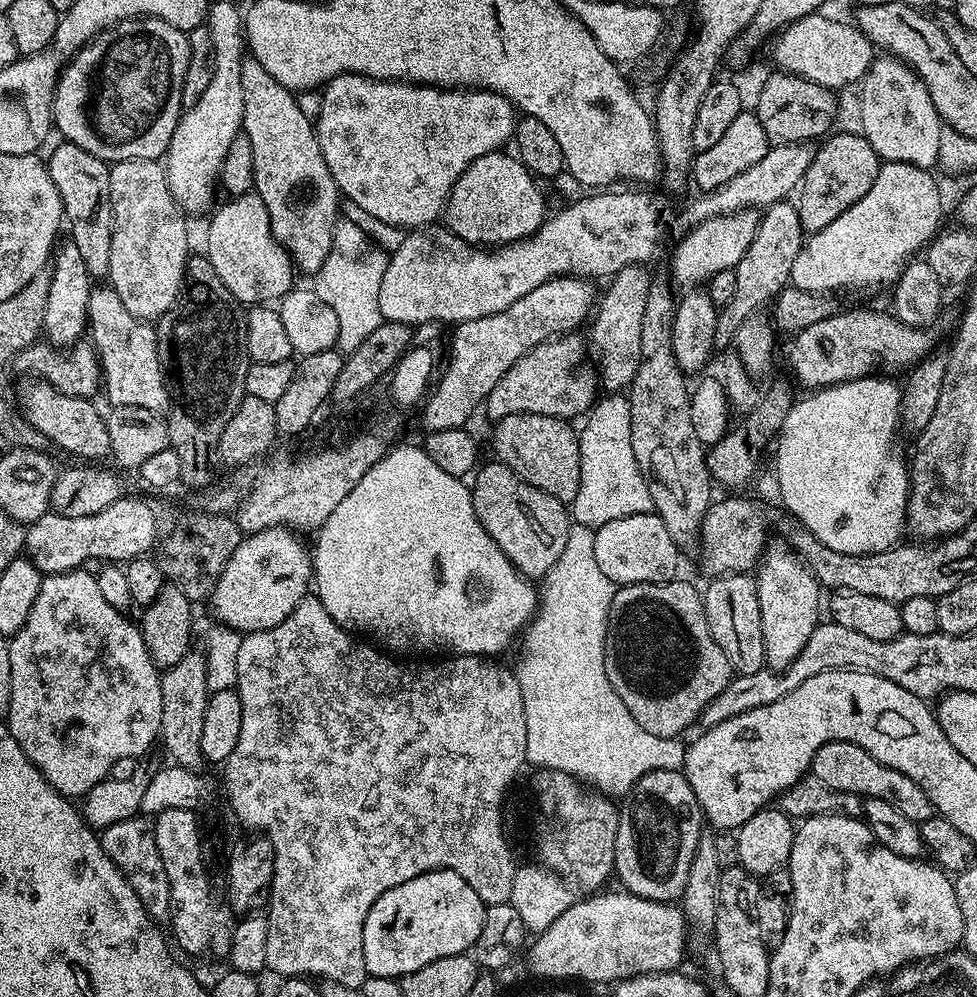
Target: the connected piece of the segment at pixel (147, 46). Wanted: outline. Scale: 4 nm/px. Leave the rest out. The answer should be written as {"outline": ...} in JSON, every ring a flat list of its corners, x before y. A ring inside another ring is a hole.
{"outline":[[133,18,123,21,115,28,92,37,67,64,60,70,56,78,56,89,52,95,52,123,55,131,61,132,63,139,74,146,82,146,94,158,105,162,118,160,160,160,167,153,170,146,170,138,174,134,176,124,182,115,182,86,186,78,186,66,188,65,188,38,174,26,170,26,165,20,155,18]]}

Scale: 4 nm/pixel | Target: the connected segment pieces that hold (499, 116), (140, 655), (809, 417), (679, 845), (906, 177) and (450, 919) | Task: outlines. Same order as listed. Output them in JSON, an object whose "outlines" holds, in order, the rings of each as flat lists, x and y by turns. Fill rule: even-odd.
{"outlines":[[[347,72,335,76,333,80,323,85,320,96,320,113,314,119,318,146,322,146,322,158,326,158,326,166,330,166,330,174,334,178,337,189,345,200,354,202,374,218,380,218,392,227,405,230,419,230,435,225,441,219,442,213,448,204,448,196,452,192,454,182,478,158,491,152,501,151,504,143,511,141,516,134,517,109,506,98,496,92,487,92,485,88,429,88,423,84,410,84,403,80,371,80,368,76,359,76]],[[77,570,75,572,53,572,45,575,40,581,38,598,34,598,34,606,30,606,30,615,26,617,26,626,18,630,10,637,8,649,10,650,10,706,6,713,6,723,10,734,22,746,26,758,34,762,37,770,44,775,46,782,54,790,69,798,83,798,88,795,89,790,98,786,98,782,109,779,114,762,122,758,140,758,143,752,152,748,152,743,157,743,162,726,162,686,160,678,161,669,150,658,146,650,146,642,142,638,139,627,127,620,125,613,119,608,110,606,106,598,98,591,98,582,95,575,88,570]],[[873,374,871,376,863,376,857,380,847,380,841,384,829,384,827,388,821,388,819,390,813,391,805,400,797,399,793,403,791,410,786,414,786,418,782,422,778,435,774,440,774,448,776,444,776,480,780,483,780,496,784,499,784,504,793,512,794,515,800,519,798,522,800,528,805,528,810,530,810,534,814,534,814,538,818,538,818,542,822,542,822,546,830,546,830,550,834,550,838,554,854,554,855,556,861,556,862,554,870,554,871,552,885,552,888,548,894,548,897,544,901,543,902,537,900,535,905,535,906,532,906,521,908,519,908,486,910,483,910,464,900,453,900,444,896,441,896,431,902,428,902,388,899,383,895,384,892,380,883,380,885,377,880,374]],[[654,770,634,781,627,789,627,800,628,804,621,803,618,808,620,821,616,831,615,879,624,883,621,884,623,891,647,900,679,901,686,886,686,874,690,874,690,858,694,858,694,850,702,835,702,813,696,805,694,790,690,790,690,782,683,771]],[[902,162,881,163,874,186,850,210,846,210,830,226,821,232,811,233,800,248,800,259,794,273,794,284,798,288,810,288,813,292,825,294,839,293,839,288,885,288,895,285,904,267,917,255,927,249,933,236,941,231,940,188,936,185,933,173,926,168]],[[445,868,436,872,427,872,418,878,410,878,410,882,402,882,402,886,394,886,370,906,370,914,366,914,366,922,362,930,362,954,366,958,366,970,369,976,401,977,414,970,422,970,426,962,434,962,438,958,458,956,467,953,482,934,485,904,470,890,470,886,458,874]]]}

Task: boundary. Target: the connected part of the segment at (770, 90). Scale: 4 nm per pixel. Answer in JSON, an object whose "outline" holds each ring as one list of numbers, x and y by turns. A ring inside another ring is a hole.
{"outline":[[777,71,775,75,761,86,760,97,754,105,758,122,762,122,762,130,766,130,769,141,773,145,803,144,827,137,836,120,837,93,788,72]]}

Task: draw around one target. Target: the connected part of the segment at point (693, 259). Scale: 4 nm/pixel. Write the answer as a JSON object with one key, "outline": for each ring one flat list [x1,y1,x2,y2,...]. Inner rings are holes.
{"outline":[[741,210,710,218,704,224,697,224,696,227,685,231,676,253,672,256,671,279,677,285,680,283,684,290,692,290,703,285,714,274,718,274,718,270,735,268,742,254,746,254,750,242,754,242,757,223,758,216,755,211]]}

